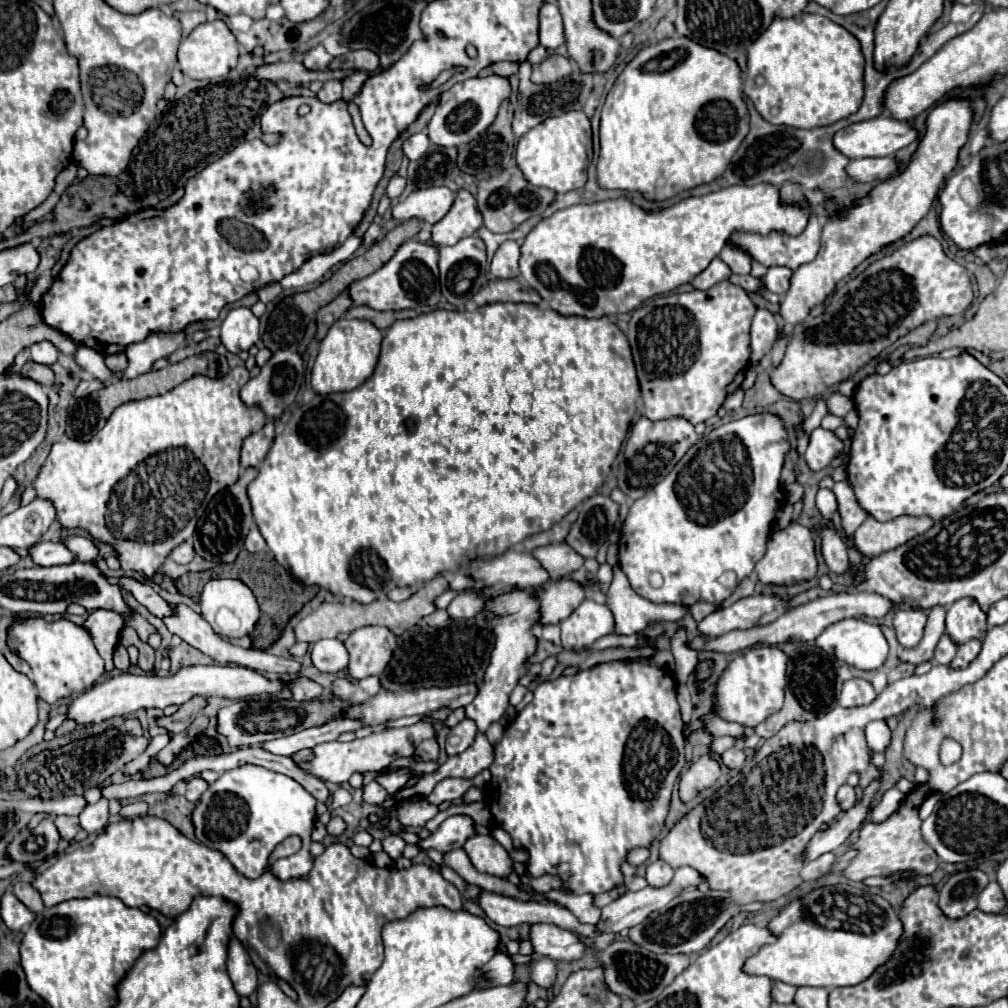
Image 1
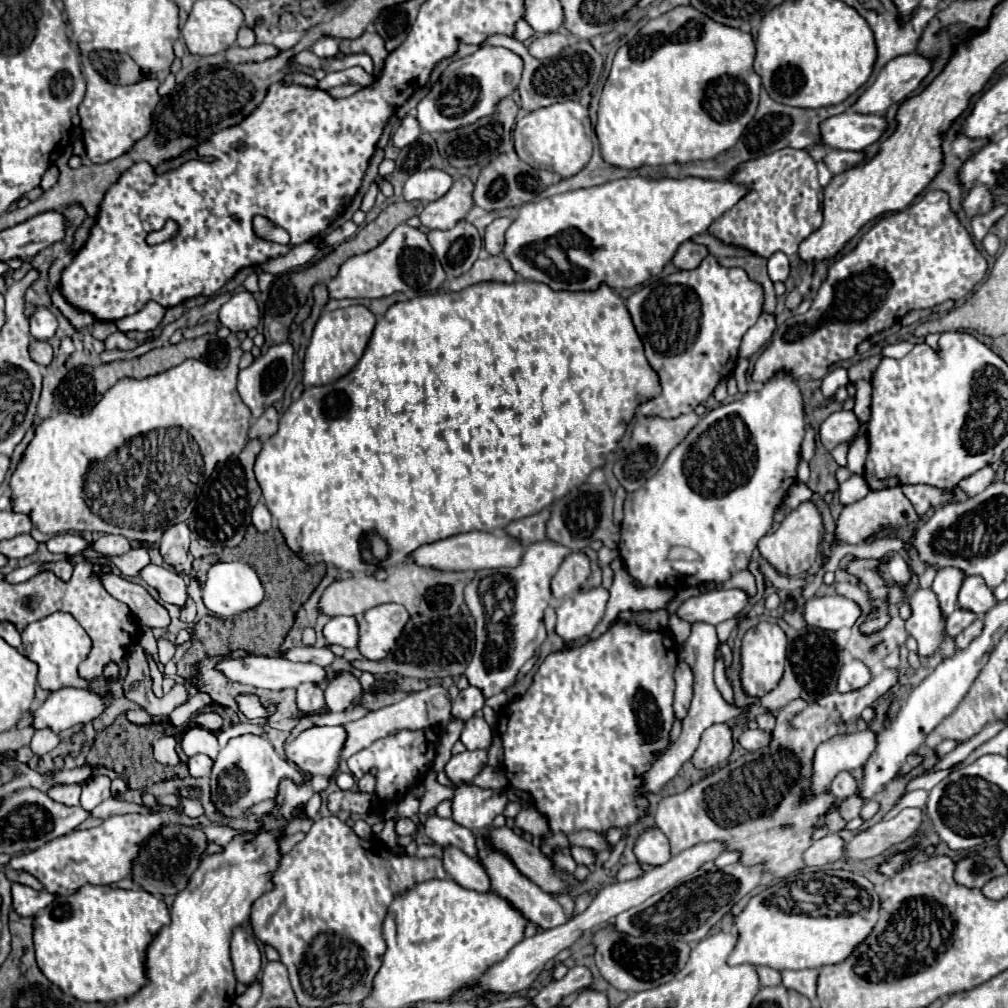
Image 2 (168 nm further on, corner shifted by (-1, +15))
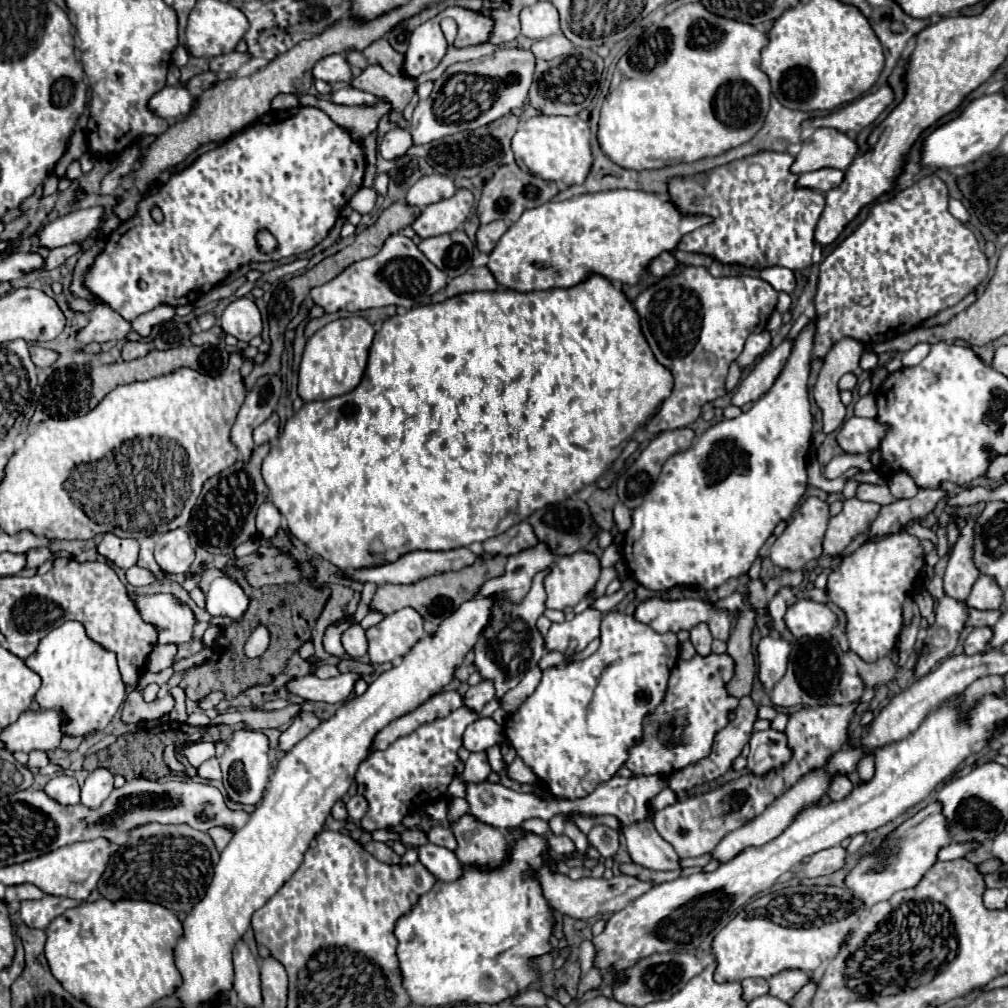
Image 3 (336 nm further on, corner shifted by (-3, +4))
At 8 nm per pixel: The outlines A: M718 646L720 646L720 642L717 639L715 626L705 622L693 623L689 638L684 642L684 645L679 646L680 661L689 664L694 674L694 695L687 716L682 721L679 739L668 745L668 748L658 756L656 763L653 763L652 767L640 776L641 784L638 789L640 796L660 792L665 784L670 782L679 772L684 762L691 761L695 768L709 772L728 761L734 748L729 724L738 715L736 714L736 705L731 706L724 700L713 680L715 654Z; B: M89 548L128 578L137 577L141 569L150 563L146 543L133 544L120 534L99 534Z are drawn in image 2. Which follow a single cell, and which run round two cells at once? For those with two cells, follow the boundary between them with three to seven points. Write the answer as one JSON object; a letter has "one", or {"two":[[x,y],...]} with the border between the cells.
{"A":{"two":[[729,723],[717,722],[709,725],[702,732],[698,745],[689,758],[690,760]]},"B":{"two":[[133,544],[125,553],[109,557],[106,560]]}}

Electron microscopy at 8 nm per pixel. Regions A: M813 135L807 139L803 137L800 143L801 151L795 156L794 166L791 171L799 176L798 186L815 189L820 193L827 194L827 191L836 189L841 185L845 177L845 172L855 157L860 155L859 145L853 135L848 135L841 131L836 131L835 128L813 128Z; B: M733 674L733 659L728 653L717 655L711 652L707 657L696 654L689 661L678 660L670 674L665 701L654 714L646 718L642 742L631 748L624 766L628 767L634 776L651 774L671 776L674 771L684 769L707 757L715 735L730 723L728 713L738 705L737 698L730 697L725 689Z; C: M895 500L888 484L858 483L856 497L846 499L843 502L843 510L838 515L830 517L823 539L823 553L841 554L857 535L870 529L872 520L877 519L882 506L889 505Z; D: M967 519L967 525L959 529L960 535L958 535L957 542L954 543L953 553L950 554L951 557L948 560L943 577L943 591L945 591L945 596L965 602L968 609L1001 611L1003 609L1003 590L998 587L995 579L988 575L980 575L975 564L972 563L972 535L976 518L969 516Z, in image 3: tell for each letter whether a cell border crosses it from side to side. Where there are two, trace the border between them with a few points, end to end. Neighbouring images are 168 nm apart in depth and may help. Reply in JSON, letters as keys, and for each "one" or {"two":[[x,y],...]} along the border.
{"A":{"two":[[843,171],[839,168],[824,167],[799,174]]},"B":"one","C":{"two":[[856,495],[864,501],[879,502],[882,505]]},"D":{"two":[[980,575],[972,584],[964,601]]}}

